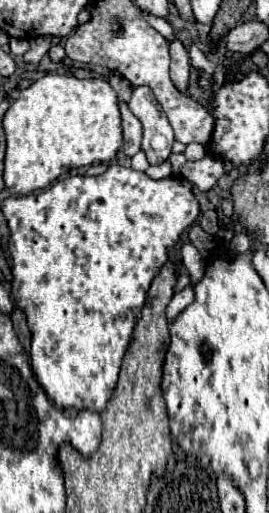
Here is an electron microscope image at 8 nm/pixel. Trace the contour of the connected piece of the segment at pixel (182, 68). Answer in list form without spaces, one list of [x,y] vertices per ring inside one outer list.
[[[171,40],[169,42],[169,54],[171,54],[171,80],[179,90],[187,90],[191,64],[189,54],[183,46],[181,40]]]

